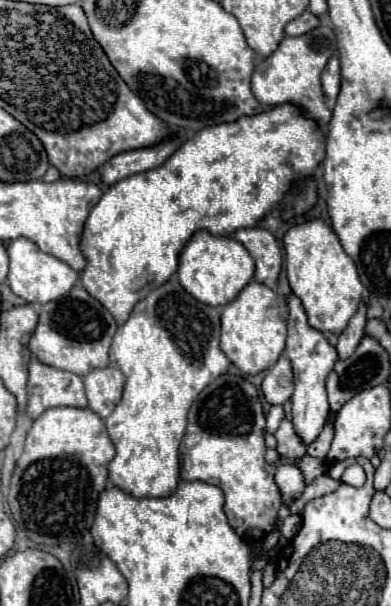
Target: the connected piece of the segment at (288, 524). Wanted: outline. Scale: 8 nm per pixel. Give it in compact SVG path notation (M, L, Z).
M289 515L285 521L283 521L283 527L281 527L281 535L291 541L295 537L295 533L299 531L301 527L301 517L299 515Z

